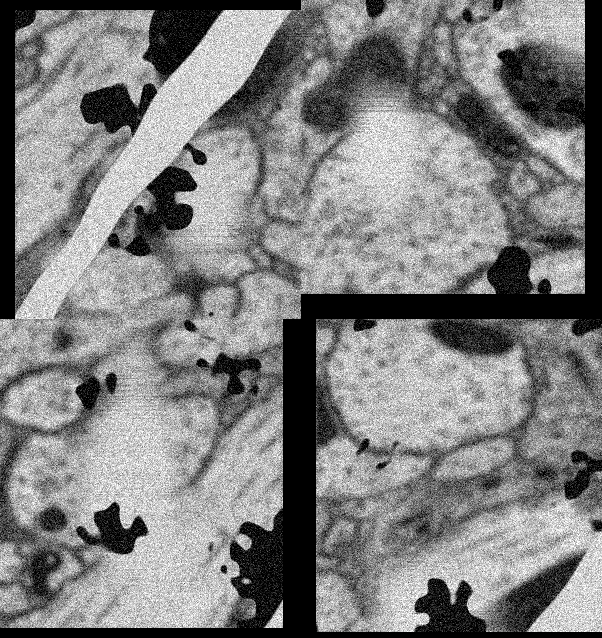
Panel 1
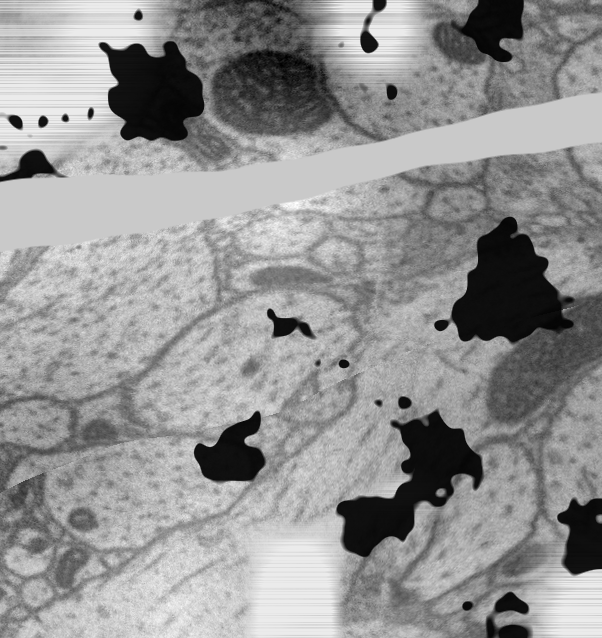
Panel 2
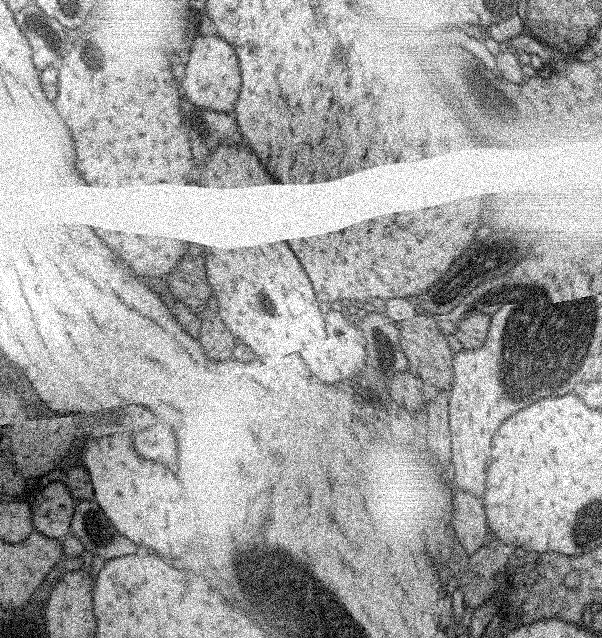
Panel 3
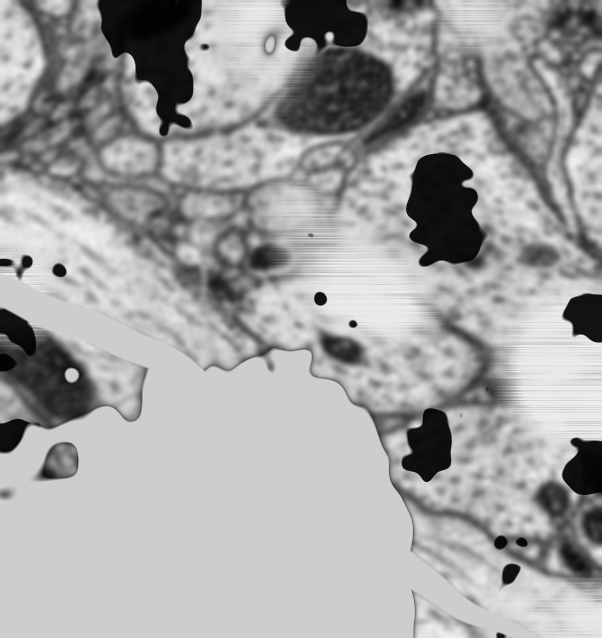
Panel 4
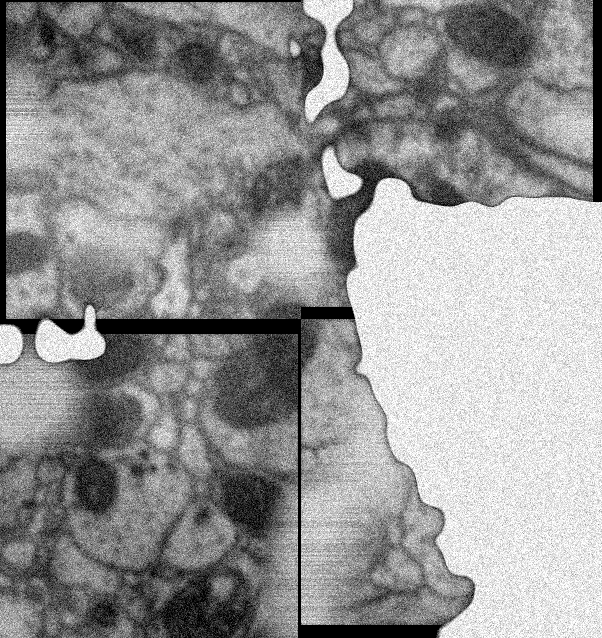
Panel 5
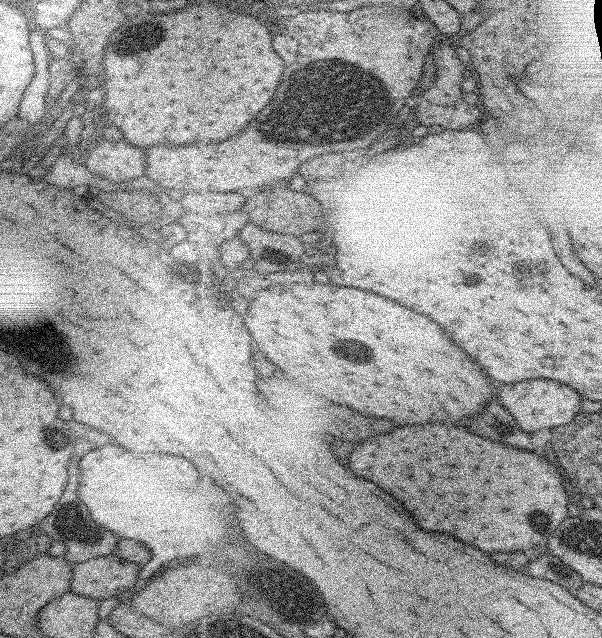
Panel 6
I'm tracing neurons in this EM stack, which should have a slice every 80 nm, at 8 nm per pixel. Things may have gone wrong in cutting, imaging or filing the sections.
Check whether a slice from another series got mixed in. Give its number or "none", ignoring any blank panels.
5

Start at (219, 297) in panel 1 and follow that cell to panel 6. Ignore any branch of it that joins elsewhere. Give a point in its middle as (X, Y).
(71, 619)

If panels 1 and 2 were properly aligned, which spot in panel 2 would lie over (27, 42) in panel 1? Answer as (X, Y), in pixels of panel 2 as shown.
(300, 388)

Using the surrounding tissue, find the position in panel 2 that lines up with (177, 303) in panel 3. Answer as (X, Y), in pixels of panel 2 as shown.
(284, 452)

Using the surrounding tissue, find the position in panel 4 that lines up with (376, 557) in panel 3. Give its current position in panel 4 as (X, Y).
(97, 270)

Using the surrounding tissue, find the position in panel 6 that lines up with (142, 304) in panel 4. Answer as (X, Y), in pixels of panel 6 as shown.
(136, 307)

